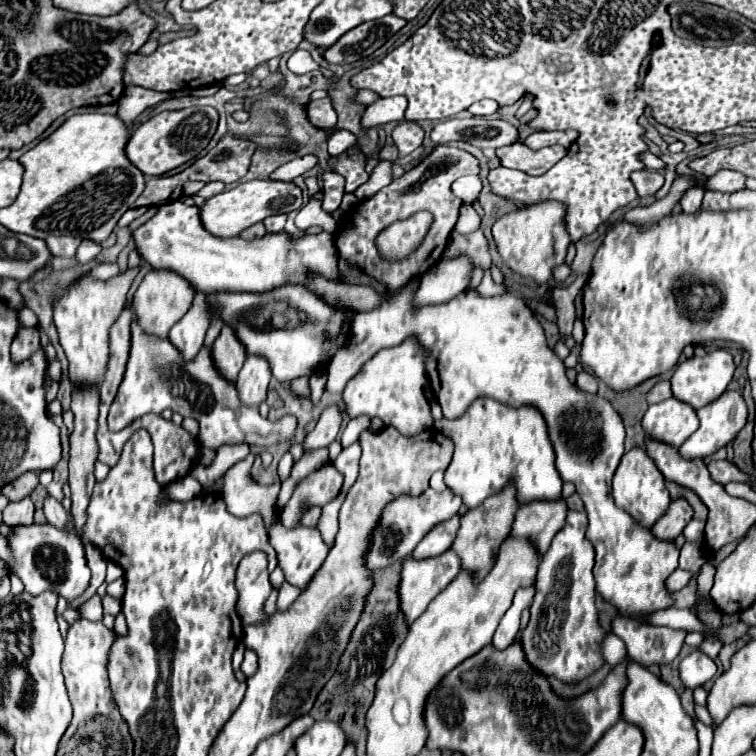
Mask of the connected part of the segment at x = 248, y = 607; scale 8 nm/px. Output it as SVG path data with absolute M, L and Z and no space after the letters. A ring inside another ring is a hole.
M254 551L248 553L238 565L238 573L236 573L236 589L238 589L238 615L242 619L244 625L248 623L258 623L262 619L266 619L264 615L264 601L268 599L272 585L269 581L269 572L267 569L267 558L262 551Z

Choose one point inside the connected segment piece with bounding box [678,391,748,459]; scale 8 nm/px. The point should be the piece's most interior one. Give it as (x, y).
(720, 422)

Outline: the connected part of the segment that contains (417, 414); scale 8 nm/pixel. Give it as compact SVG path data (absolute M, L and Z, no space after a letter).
M408 337L396 347L380 349L364 363L362 371L356 373L344 389L344 407L348 417L380 417L386 425L396 427L402 435L416 435L432 427L432 411L428 399L424 397L424 385L428 383L426 359L428 351L420 347L416 337Z

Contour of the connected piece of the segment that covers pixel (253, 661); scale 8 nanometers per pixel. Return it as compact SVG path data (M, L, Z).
M246 649L246 655L244 655L244 661L242 661L242 671L246 677L254 675L256 673L256 667L258 667L258 657L254 651Z

